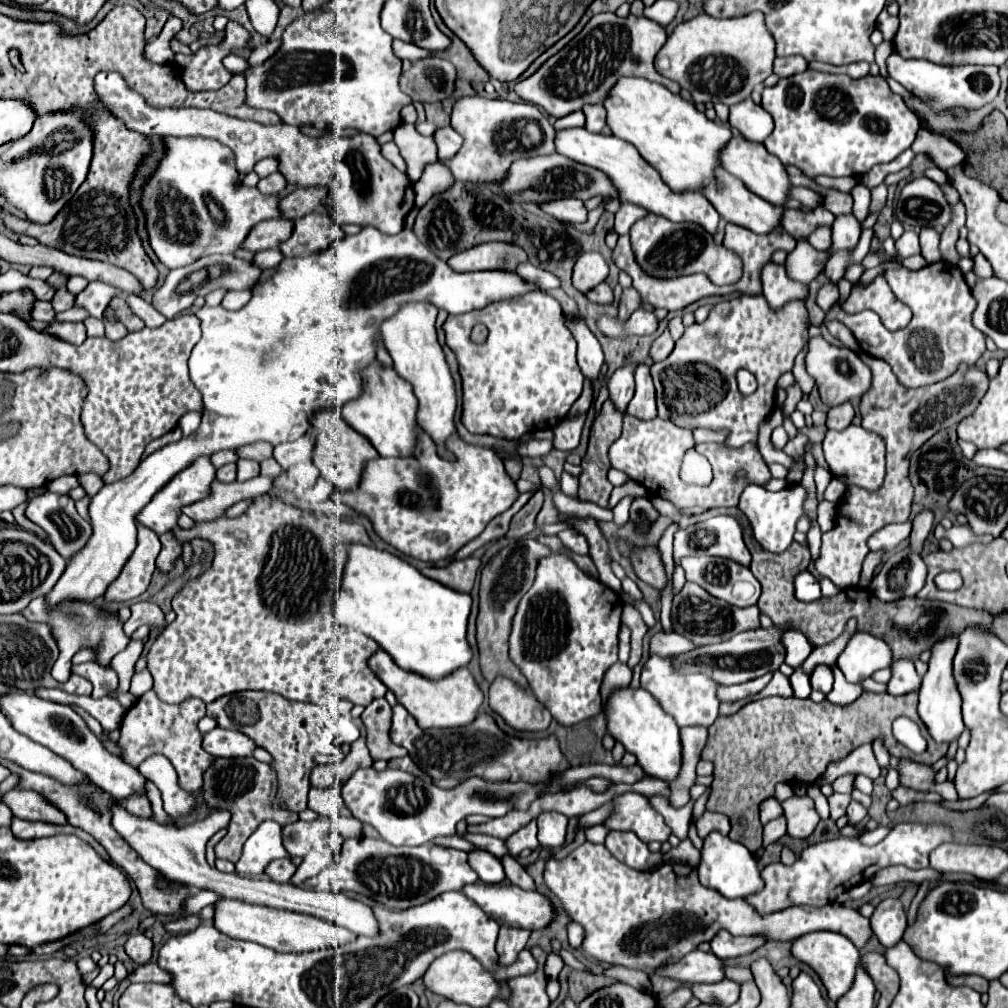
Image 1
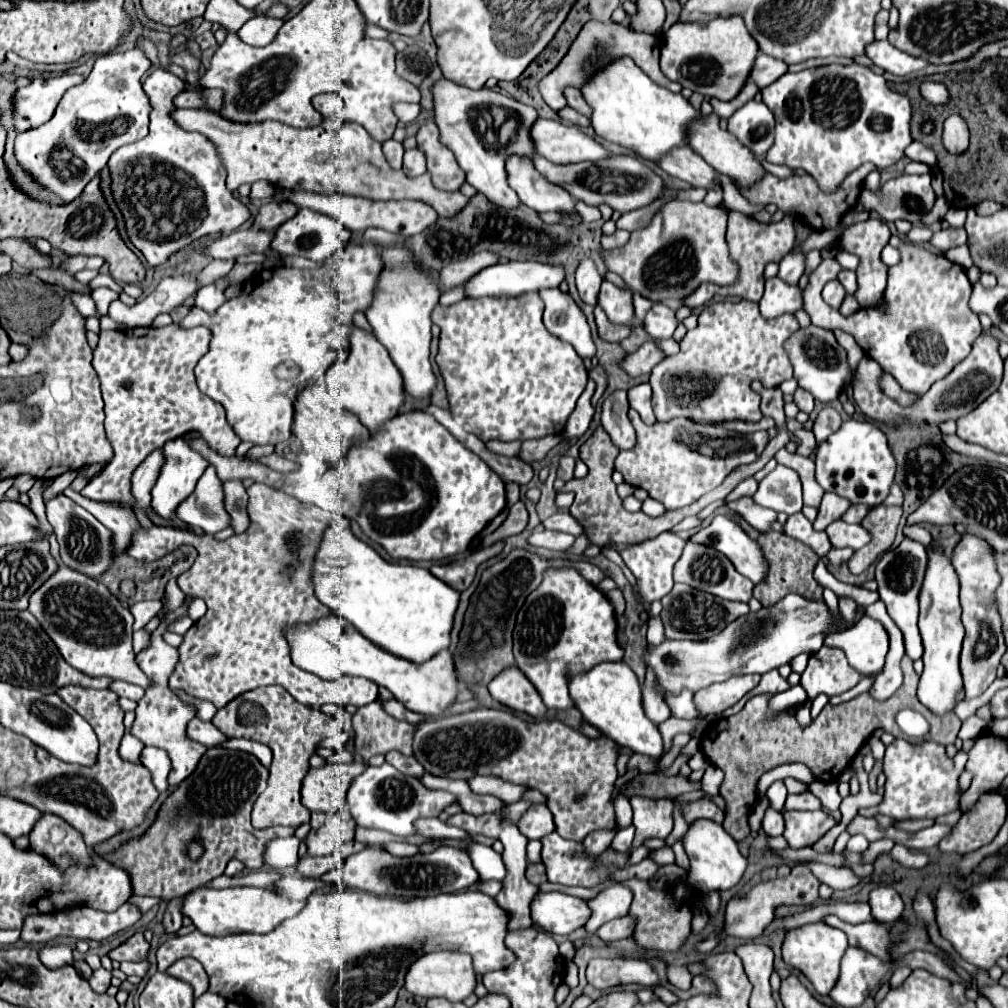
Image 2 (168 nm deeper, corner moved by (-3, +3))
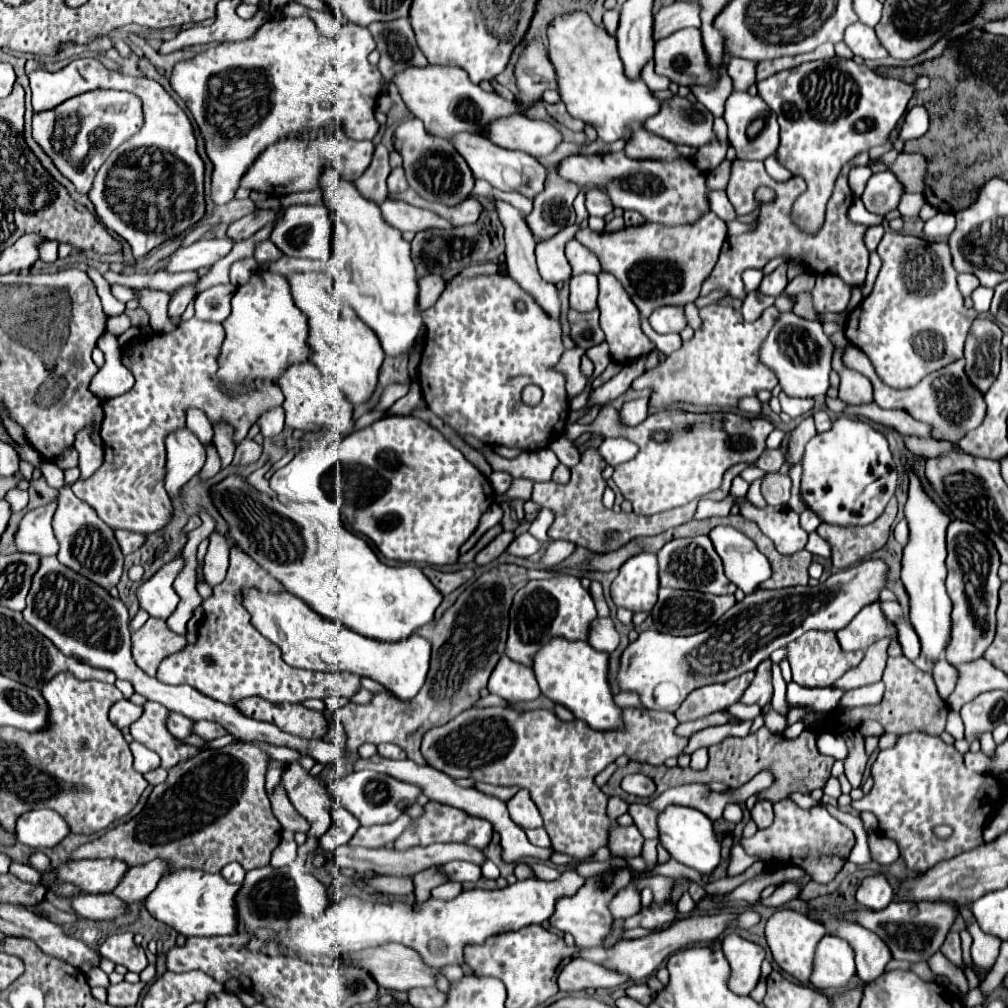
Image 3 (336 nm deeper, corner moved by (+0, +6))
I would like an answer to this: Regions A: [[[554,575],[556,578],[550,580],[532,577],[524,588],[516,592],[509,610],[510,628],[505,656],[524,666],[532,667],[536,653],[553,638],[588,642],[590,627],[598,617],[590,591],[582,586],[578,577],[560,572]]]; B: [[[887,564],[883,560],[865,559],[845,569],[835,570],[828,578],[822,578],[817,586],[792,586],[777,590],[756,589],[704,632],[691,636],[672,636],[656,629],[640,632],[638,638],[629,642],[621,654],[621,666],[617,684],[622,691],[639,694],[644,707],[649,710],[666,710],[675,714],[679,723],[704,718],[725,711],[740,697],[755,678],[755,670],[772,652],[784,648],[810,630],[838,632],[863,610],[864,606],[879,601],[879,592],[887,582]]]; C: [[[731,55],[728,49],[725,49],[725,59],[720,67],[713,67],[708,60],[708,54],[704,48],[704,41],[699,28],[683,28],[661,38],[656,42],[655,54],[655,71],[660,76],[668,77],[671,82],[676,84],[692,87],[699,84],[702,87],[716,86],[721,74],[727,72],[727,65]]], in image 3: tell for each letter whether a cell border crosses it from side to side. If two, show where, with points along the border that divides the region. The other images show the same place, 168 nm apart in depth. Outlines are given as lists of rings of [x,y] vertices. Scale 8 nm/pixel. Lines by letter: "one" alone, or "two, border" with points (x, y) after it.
A: one
B: two, border (754, 671), (745, 671), (727, 681), (714, 682), (697, 687), (672, 712)
C: one

